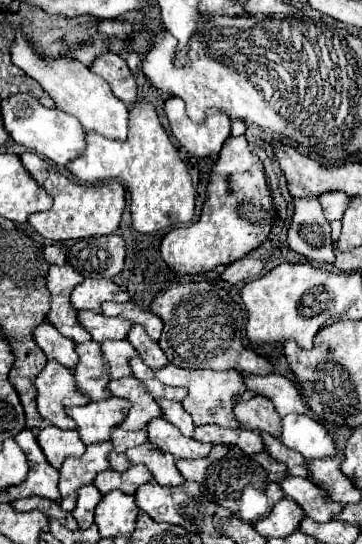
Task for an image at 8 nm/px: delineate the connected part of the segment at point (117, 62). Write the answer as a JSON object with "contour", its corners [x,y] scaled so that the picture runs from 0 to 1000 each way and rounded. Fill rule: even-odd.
{"contour":[[[282,97],[265,105],[265,112],[249,119],[249,131],[287,142],[309,164],[309,171],[343,186],[348,193],[365,193],[376,186],[376,149],[365,131],[354,127],[348,112],[320,97]]]}

